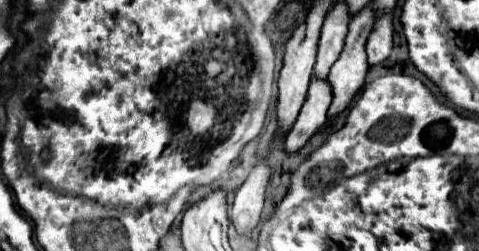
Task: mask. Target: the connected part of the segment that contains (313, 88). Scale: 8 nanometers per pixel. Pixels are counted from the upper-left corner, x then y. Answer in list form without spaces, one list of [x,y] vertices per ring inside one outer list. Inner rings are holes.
[[[313,75],[307,89],[307,99],[299,111],[299,117],[293,129],[287,135],[287,141],[285,141],[287,153],[299,151],[305,145],[305,141],[325,123],[331,101],[333,101],[331,83],[327,79],[319,79],[319,77],[315,79]]]

